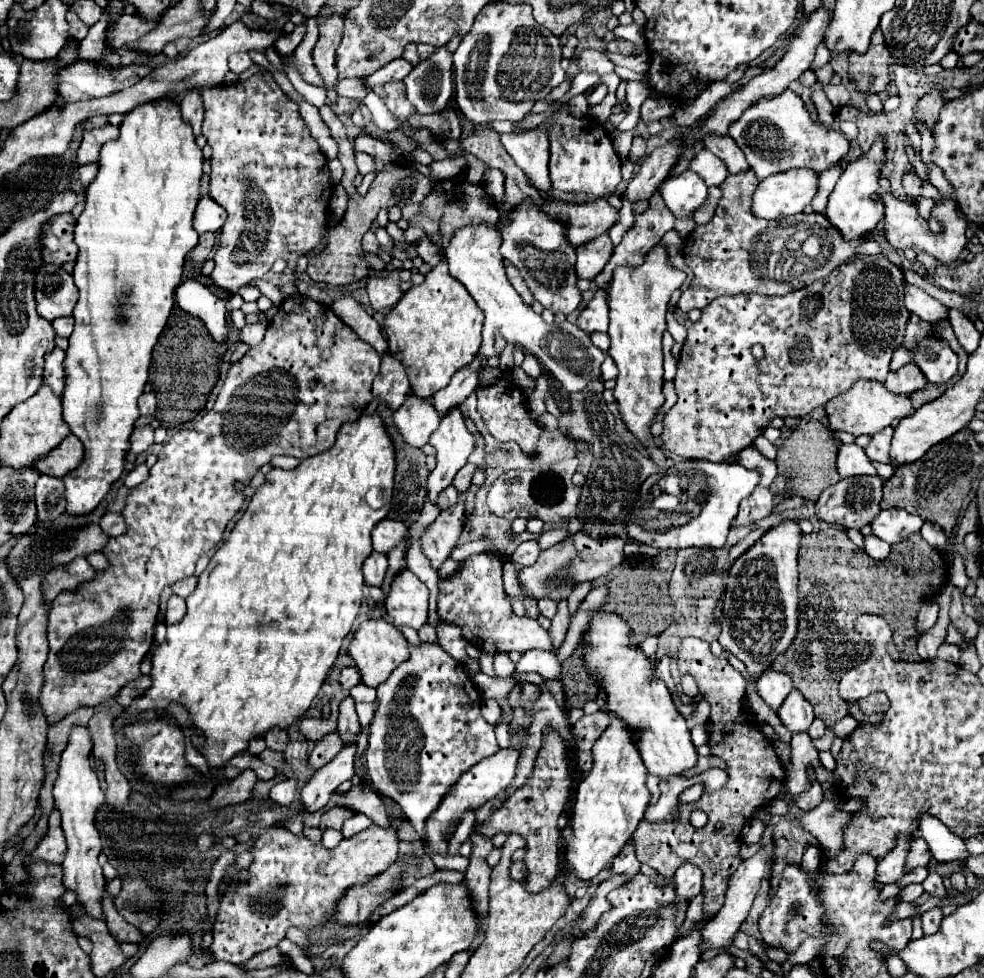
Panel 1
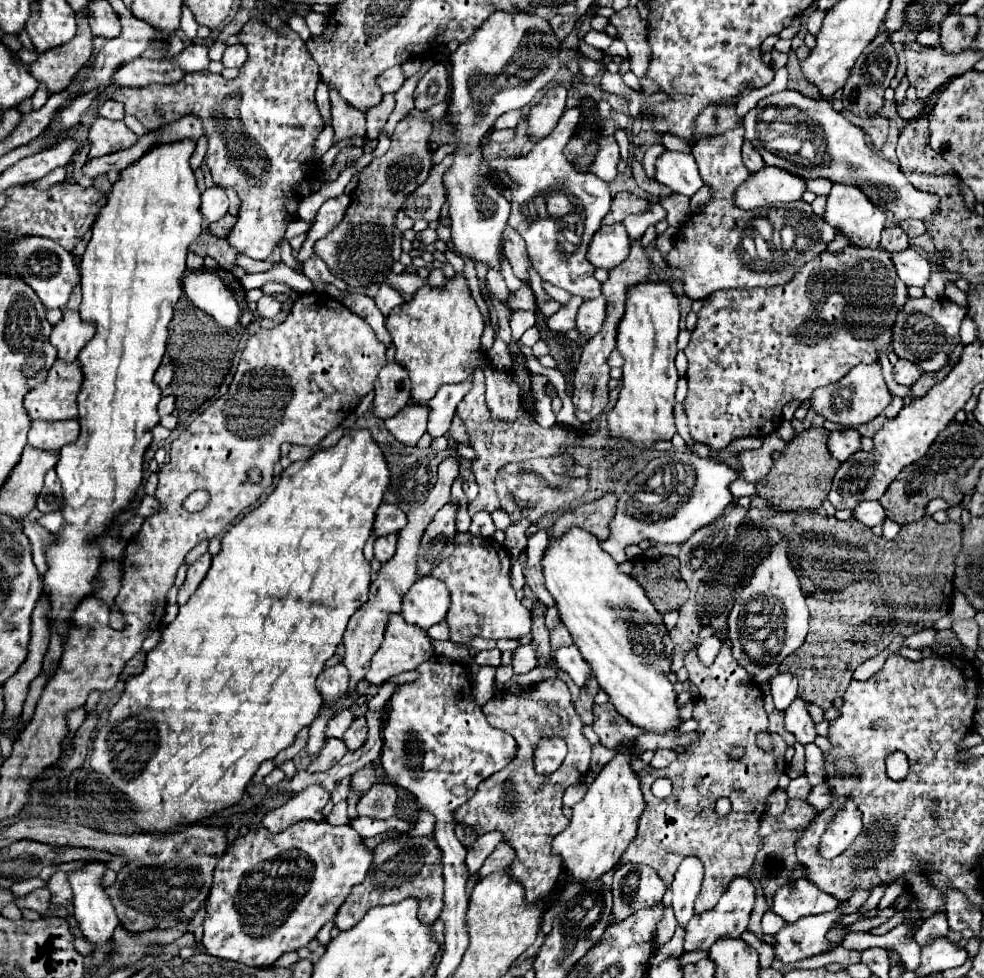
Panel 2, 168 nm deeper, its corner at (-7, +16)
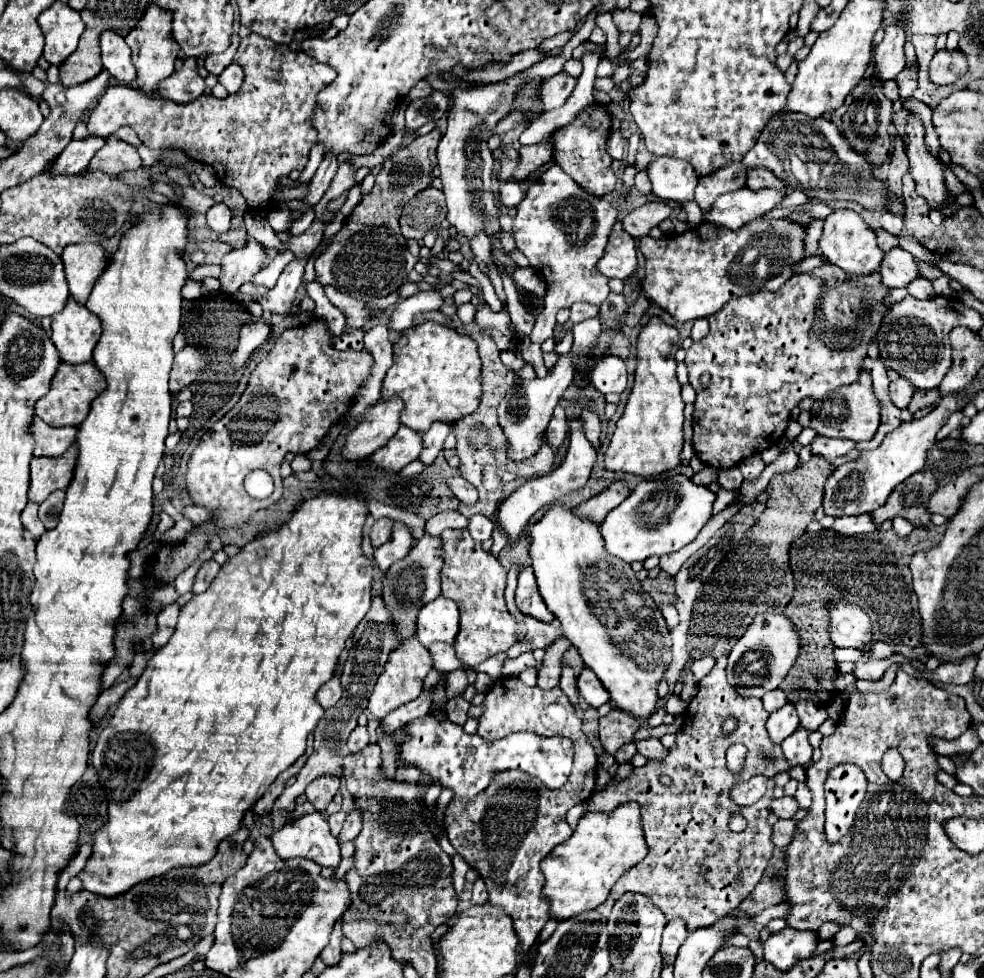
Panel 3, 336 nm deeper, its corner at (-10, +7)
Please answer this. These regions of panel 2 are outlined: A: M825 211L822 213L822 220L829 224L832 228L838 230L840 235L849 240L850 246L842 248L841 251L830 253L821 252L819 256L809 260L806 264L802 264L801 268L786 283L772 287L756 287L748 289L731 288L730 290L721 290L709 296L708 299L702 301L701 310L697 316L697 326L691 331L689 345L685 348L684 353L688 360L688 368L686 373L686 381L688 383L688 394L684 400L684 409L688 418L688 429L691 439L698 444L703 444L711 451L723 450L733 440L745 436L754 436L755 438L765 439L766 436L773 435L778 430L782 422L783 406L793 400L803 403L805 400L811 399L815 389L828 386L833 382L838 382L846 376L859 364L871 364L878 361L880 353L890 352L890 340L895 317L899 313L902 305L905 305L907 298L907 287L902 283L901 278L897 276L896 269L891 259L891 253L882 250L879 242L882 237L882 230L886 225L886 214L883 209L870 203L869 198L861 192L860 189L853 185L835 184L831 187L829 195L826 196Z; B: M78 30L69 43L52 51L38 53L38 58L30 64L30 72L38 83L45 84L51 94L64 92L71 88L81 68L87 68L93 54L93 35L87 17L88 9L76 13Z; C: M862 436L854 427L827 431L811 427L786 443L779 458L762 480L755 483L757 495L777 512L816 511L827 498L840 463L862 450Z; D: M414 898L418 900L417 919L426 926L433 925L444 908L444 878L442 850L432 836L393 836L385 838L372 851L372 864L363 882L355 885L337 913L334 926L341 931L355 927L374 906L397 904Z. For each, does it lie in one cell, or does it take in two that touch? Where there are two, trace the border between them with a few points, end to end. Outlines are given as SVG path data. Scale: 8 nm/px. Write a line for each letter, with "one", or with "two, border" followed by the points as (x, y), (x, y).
A: two, border (850, 245), (864, 247), (878, 247)
B: one
C: two, border (830, 432), (826, 438), (826, 448), (828, 453), (840, 462)
D: one

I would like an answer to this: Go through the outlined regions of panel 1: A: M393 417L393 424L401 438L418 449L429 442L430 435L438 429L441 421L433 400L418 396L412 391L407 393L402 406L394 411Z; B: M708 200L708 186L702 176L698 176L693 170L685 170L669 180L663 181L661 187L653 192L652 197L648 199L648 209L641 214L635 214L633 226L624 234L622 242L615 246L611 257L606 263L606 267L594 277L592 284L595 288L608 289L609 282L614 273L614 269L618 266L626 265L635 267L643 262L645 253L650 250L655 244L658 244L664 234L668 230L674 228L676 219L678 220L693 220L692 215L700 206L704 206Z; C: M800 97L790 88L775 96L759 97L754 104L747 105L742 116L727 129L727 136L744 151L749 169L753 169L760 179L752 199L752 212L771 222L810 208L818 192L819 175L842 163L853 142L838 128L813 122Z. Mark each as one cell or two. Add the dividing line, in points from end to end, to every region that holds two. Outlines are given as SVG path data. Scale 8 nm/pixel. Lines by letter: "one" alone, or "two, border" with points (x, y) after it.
A: one
B: two, border (659, 189), (663, 202), (675, 219)
C: two, border (819, 174), (810, 168), (794, 167), (785, 171), (771, 173), (760, 181)

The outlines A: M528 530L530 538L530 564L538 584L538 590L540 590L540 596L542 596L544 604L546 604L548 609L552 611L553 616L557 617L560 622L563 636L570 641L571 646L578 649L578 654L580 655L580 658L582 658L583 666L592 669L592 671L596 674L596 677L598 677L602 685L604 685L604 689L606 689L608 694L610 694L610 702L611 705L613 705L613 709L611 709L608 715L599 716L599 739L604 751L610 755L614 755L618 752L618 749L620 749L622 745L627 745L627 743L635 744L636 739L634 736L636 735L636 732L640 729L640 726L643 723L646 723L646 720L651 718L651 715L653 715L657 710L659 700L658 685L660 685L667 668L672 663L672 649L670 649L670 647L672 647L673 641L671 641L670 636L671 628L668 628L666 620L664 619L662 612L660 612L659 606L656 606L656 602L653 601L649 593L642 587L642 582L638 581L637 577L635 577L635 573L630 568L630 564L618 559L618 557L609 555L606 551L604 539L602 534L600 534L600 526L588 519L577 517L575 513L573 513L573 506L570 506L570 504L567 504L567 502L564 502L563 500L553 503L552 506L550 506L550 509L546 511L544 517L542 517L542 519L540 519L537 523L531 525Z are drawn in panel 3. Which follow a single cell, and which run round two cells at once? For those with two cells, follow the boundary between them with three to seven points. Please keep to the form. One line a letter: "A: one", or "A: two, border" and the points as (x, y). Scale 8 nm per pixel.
A: two, border (613, 708), (627, 712), (642, 723)

